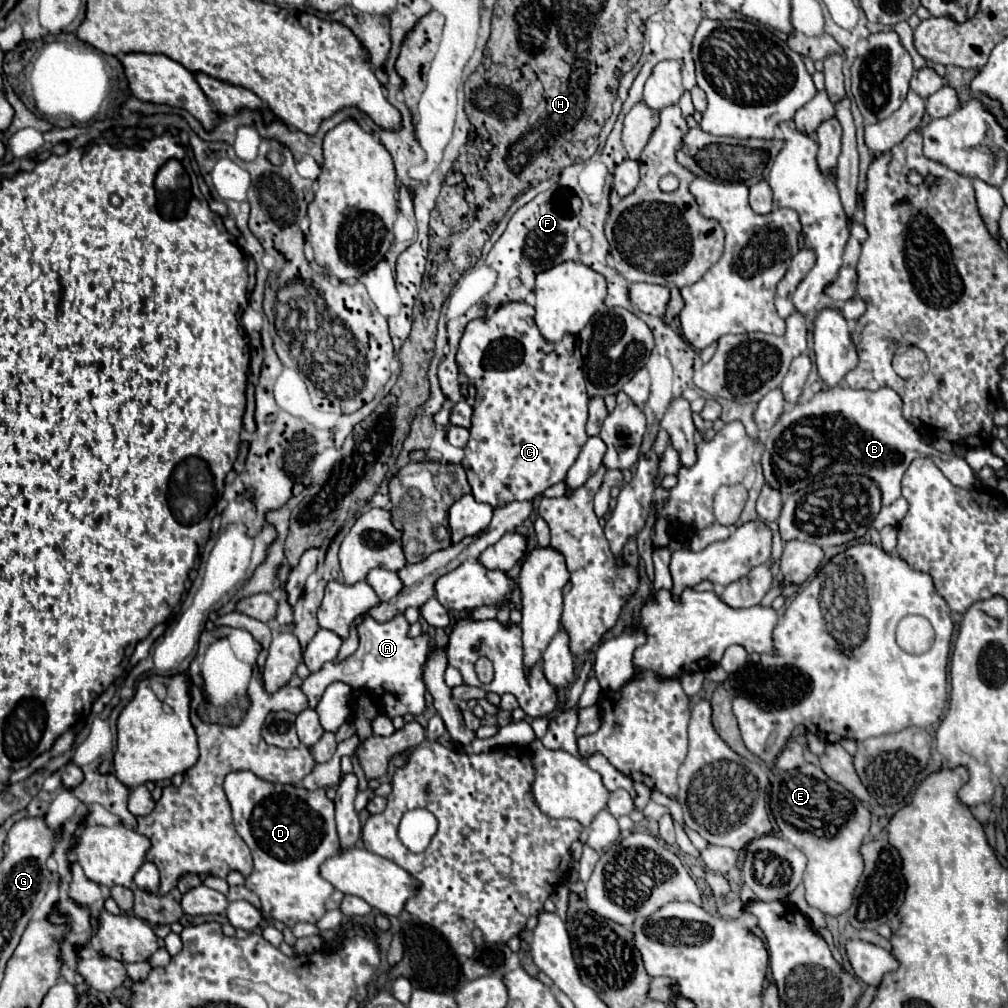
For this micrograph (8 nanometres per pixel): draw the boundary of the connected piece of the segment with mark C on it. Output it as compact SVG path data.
M508 302L484 320L472 320L466 326L456 360L460 370L466 372L476 386L470 440L464 448L464 470L472 486L472 496L478 502L500 508L514 500L532 500L546 488L562 482L588 440L584 430L588 394L584 372L580 370L582 354L578 350L578 338L566 334L558 344L546 342L536 328L534 308L526 302Z

